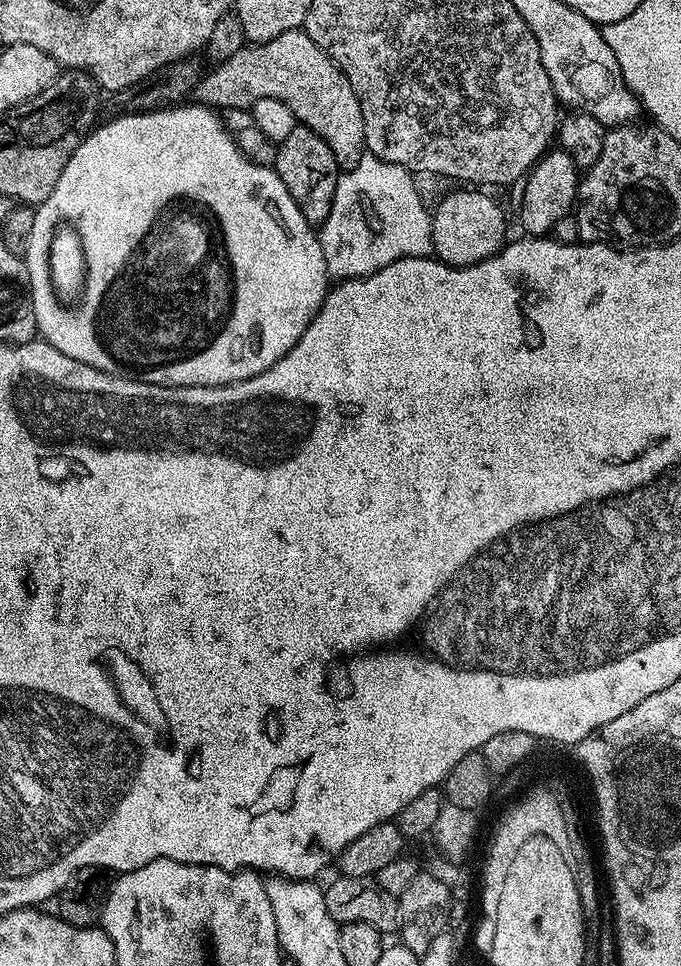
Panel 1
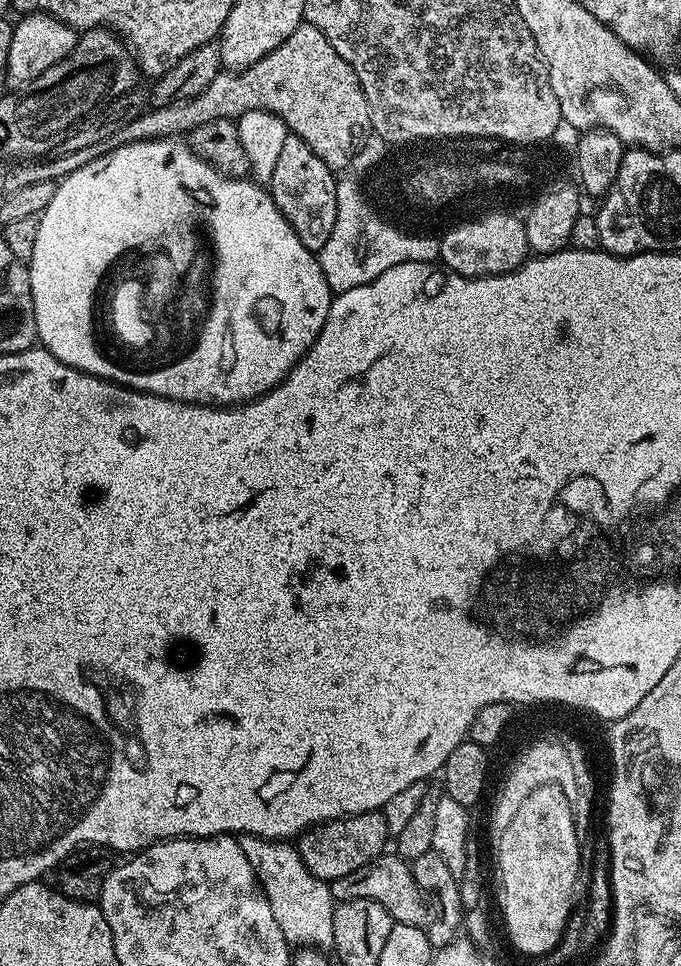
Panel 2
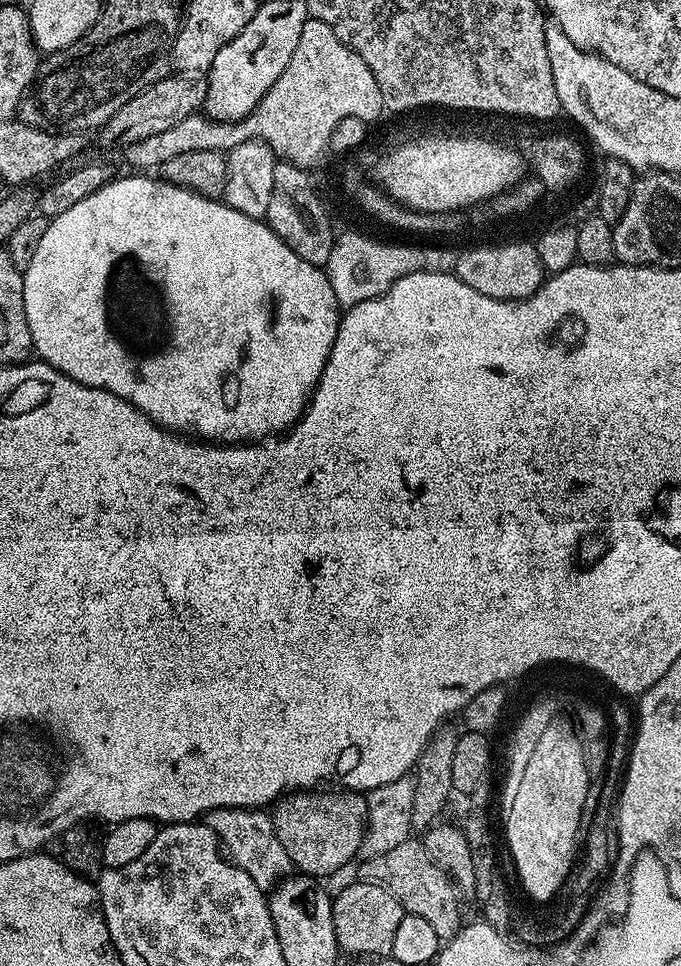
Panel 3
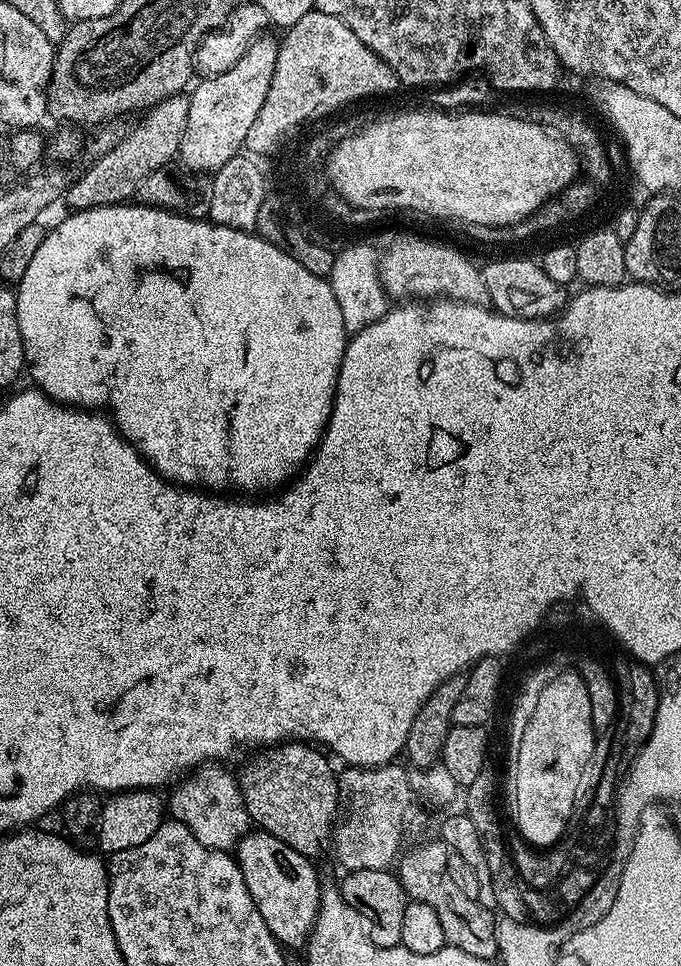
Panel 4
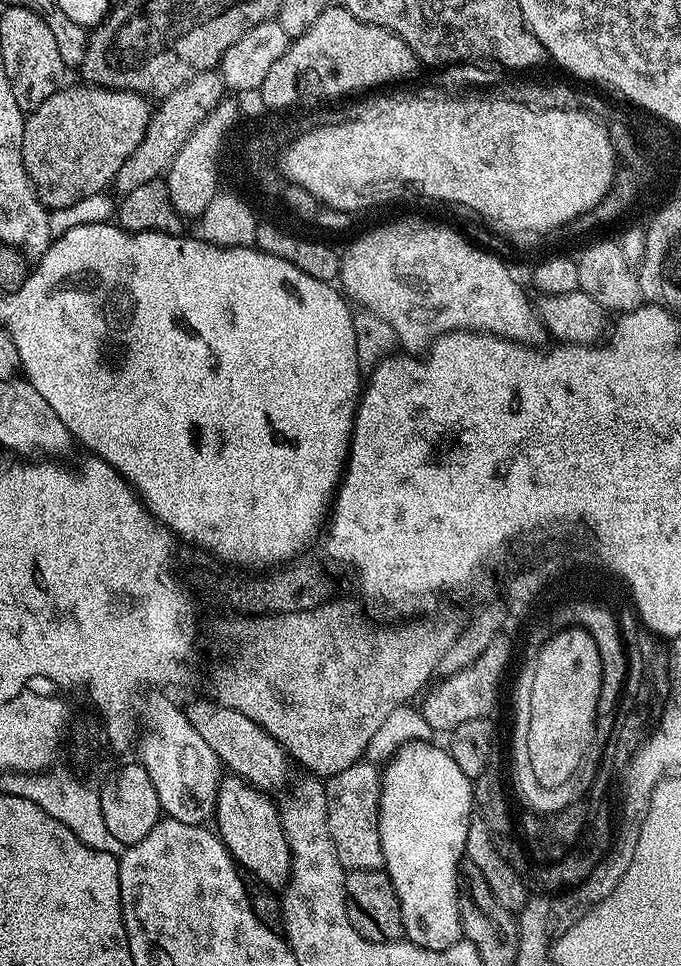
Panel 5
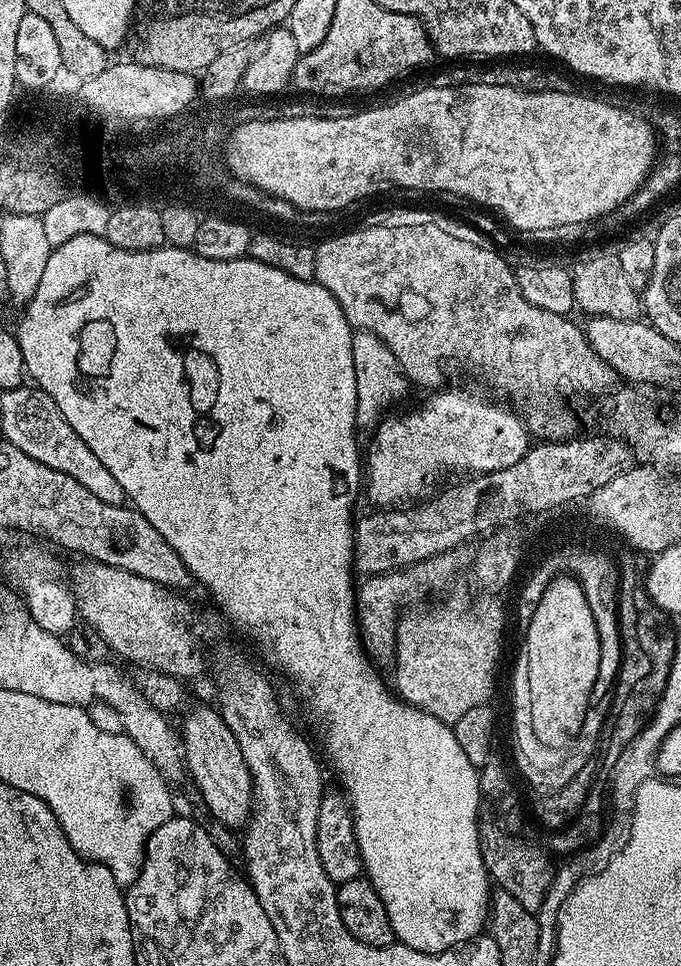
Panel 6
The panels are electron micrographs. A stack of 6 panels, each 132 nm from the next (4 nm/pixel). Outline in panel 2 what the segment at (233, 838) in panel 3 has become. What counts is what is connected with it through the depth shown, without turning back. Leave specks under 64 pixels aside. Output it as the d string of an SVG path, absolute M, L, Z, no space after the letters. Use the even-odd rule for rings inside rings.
M241 835L239 842L242 846L242 854L246 854L246 862L250 862L270 902L270 910L274 910L278 930L282 930L289 945L321 950L331 949L334 934L332 890L325 881L314 878L314 874L306 870L300 857L299 847L282 840L264 840L261 836Z

